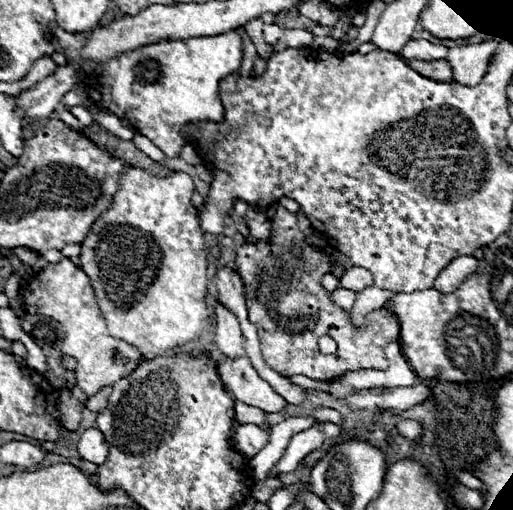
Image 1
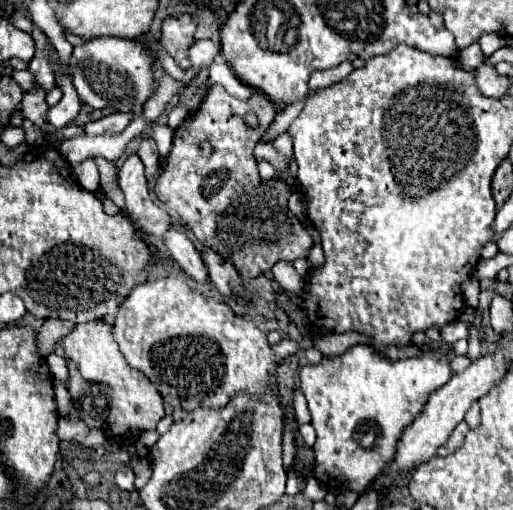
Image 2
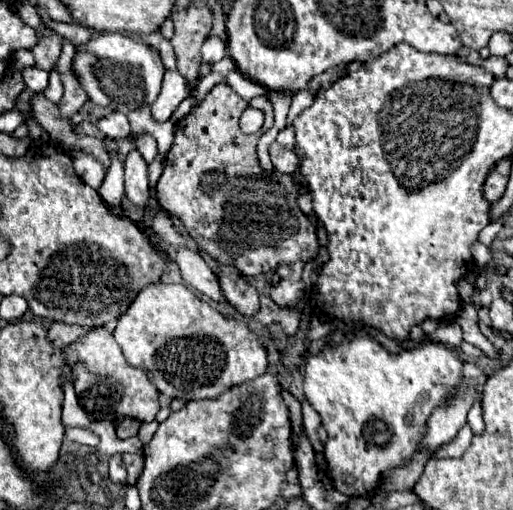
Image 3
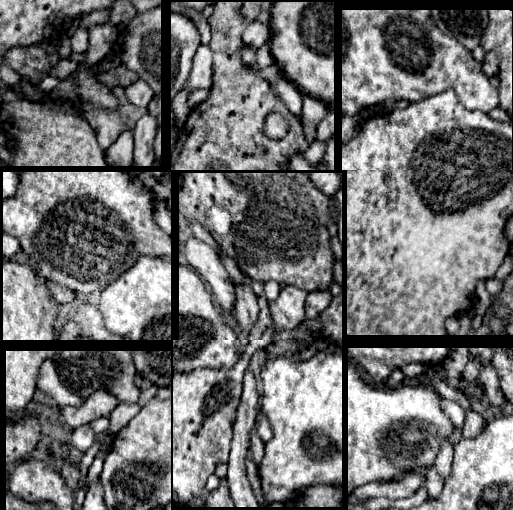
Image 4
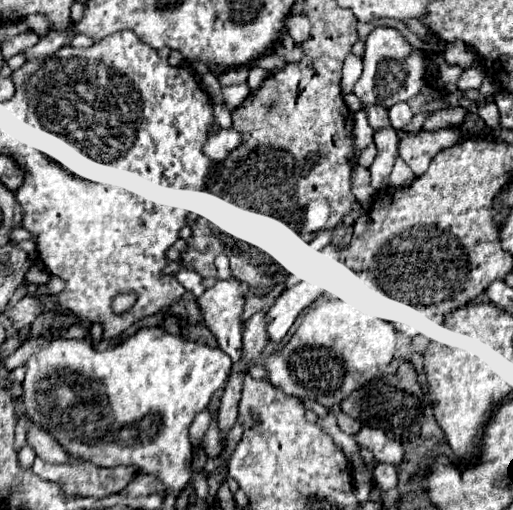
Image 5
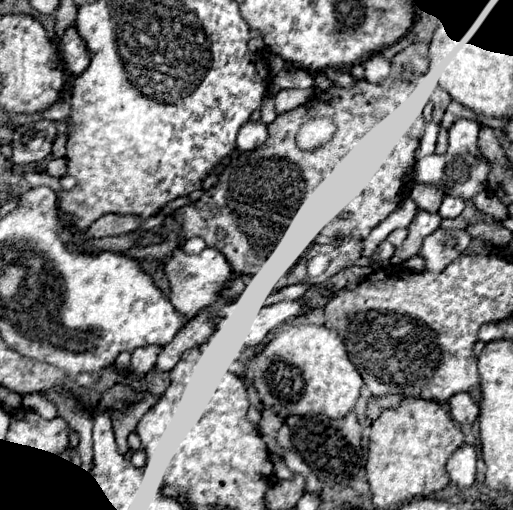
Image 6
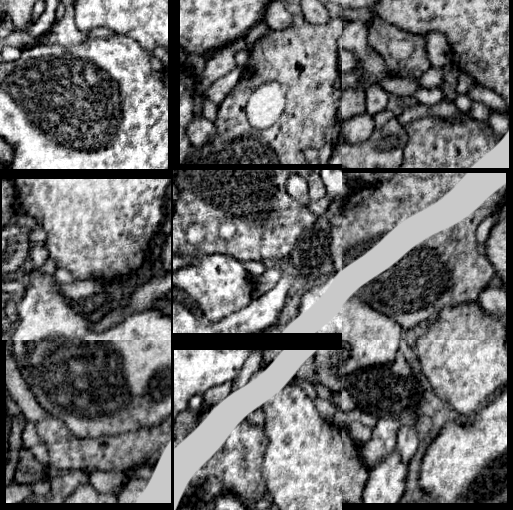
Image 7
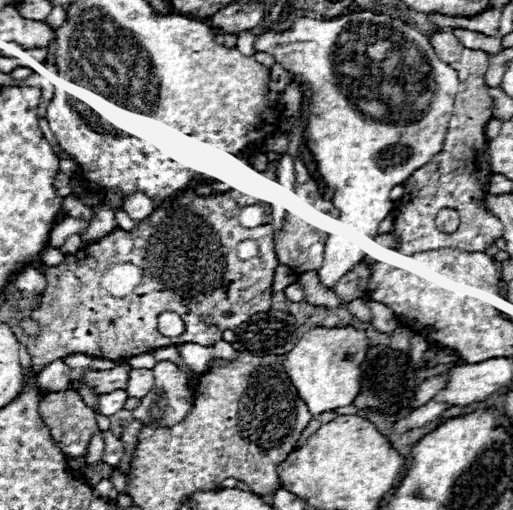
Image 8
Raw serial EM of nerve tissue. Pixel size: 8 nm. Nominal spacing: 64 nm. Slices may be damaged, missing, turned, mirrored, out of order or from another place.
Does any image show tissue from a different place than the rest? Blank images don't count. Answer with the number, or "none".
none

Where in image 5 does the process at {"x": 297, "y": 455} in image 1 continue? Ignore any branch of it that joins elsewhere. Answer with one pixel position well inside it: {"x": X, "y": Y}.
{"x": 401, "y": 115}

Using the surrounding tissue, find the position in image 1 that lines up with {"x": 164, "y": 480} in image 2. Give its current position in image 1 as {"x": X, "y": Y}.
{"x": 15, "y": 231}

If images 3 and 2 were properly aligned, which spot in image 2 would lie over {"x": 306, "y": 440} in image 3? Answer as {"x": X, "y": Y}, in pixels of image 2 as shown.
{"x": 296, "y": 438}

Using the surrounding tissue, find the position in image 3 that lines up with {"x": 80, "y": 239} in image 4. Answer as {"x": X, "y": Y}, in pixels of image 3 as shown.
{"x": 86, "y": 281}

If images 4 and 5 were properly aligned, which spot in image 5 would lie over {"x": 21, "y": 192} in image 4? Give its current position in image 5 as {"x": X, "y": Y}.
{"x": 501, "y": 240}

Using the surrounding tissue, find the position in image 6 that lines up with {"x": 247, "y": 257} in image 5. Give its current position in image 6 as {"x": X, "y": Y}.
{"x": 247, "y": 240}

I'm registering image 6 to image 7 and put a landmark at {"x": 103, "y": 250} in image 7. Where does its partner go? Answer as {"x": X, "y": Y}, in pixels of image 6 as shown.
{"x": 123, "y": 181}

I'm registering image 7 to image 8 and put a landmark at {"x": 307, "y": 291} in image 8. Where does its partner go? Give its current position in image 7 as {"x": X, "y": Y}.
{"x": 271, "y": 295}

